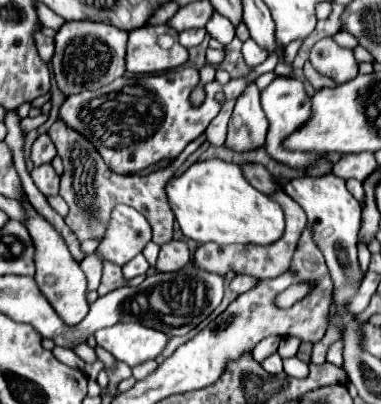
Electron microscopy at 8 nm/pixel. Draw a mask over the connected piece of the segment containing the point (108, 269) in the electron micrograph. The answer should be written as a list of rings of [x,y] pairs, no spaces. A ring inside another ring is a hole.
[[[103,260],[103,278],[101,278],[101,284],[97,288],[99,296],[105,296],[111,290],[123,288],[123,286],[137,286],[137,278],[135,280],[125,280],[123,274],[121,274],[121,266],[117,266],[109,260]]]

